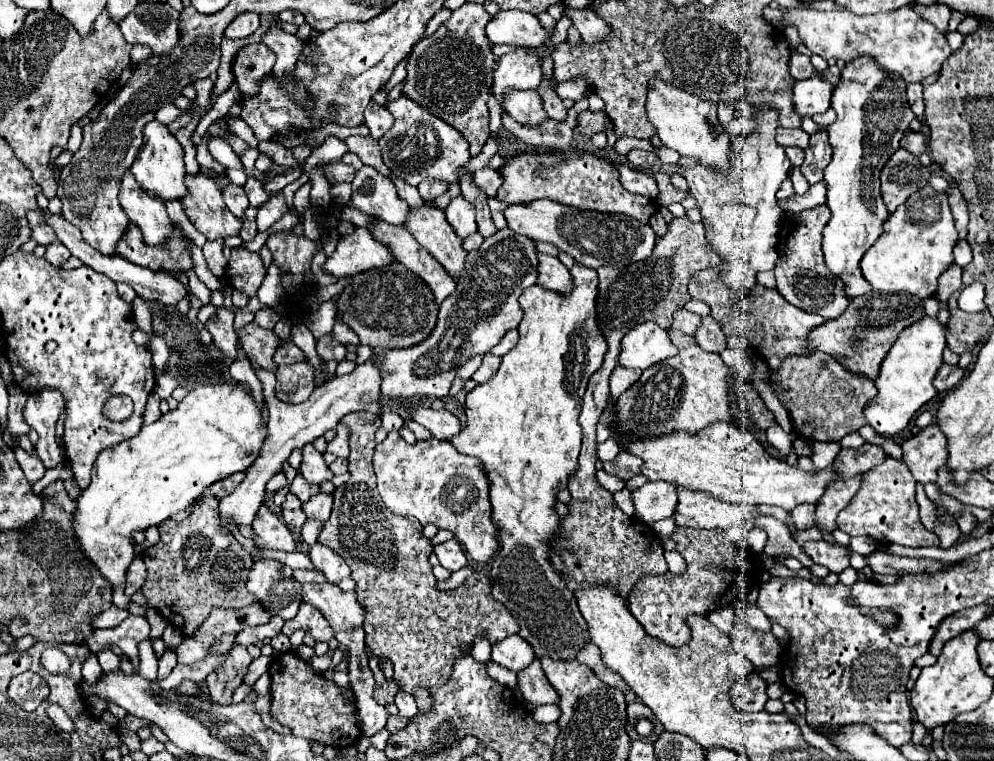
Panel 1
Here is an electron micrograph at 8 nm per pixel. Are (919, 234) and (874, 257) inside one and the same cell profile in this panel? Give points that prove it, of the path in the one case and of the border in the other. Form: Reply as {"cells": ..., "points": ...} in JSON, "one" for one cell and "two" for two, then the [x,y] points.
{"cells":"one","points":[[899,251]]}

